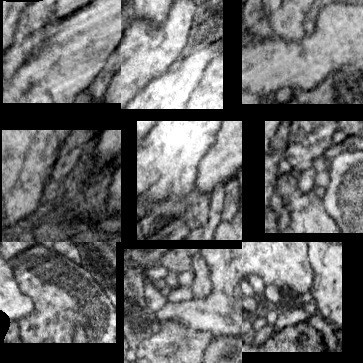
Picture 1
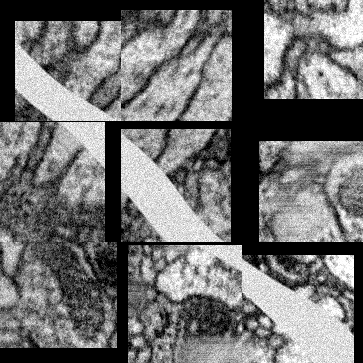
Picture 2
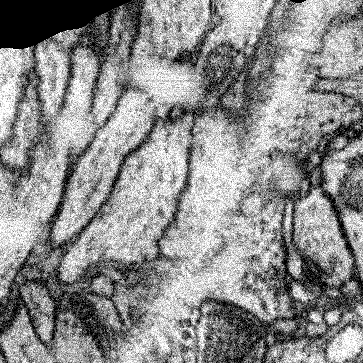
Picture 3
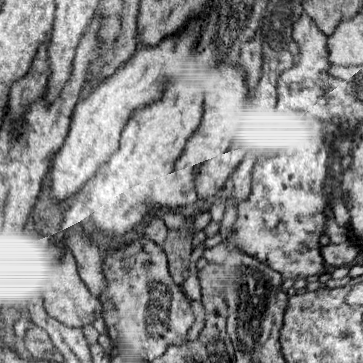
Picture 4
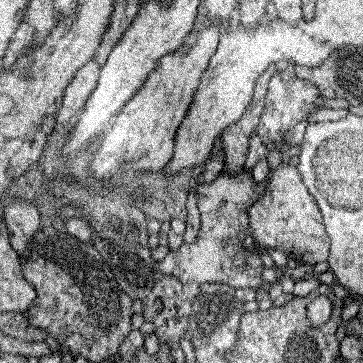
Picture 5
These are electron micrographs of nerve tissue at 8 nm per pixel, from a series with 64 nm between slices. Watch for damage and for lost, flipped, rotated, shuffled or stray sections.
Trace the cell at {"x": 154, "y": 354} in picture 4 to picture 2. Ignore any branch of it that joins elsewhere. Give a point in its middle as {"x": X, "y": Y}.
{"x": 71, "y": 319}

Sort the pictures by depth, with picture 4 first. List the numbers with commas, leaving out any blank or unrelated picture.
4, 3, 2, 5, 1

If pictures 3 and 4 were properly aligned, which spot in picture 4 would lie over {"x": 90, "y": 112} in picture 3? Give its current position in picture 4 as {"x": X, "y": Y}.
{"x": 101, "y": 60}

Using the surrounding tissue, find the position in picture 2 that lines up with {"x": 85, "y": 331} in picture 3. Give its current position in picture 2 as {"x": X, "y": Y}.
{"x": 58, "y": 281}

